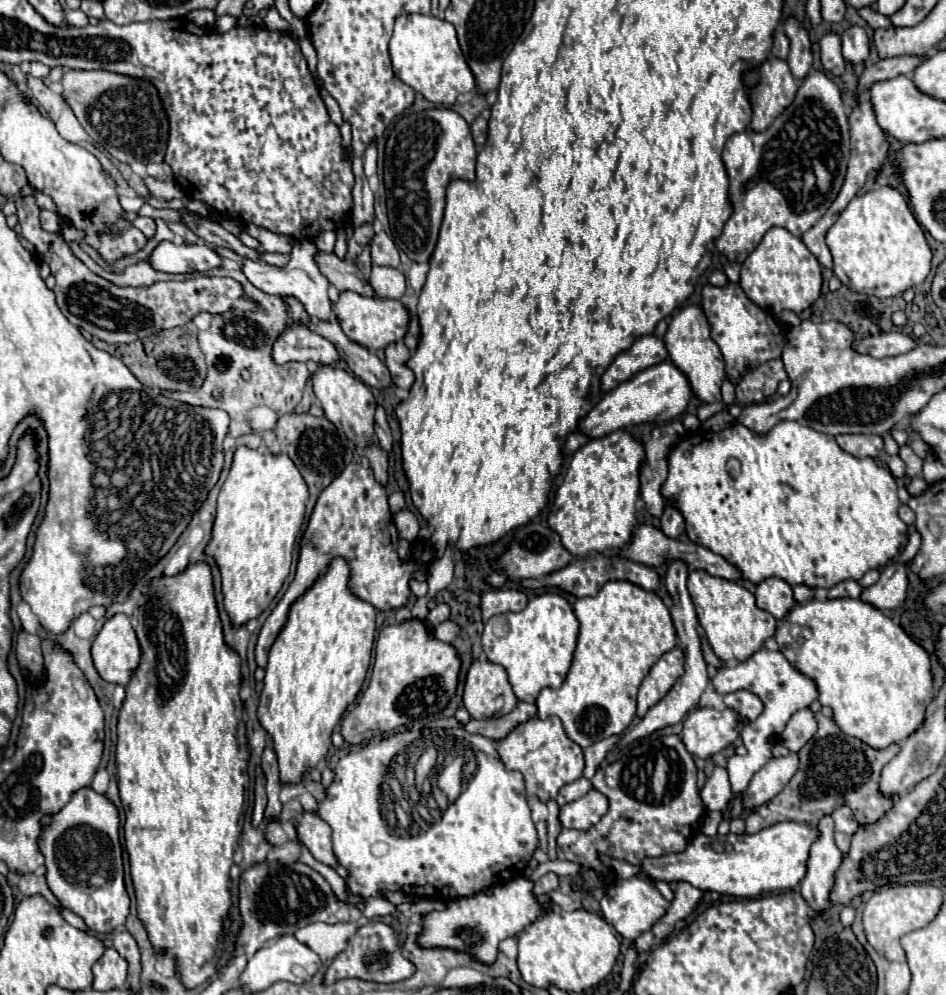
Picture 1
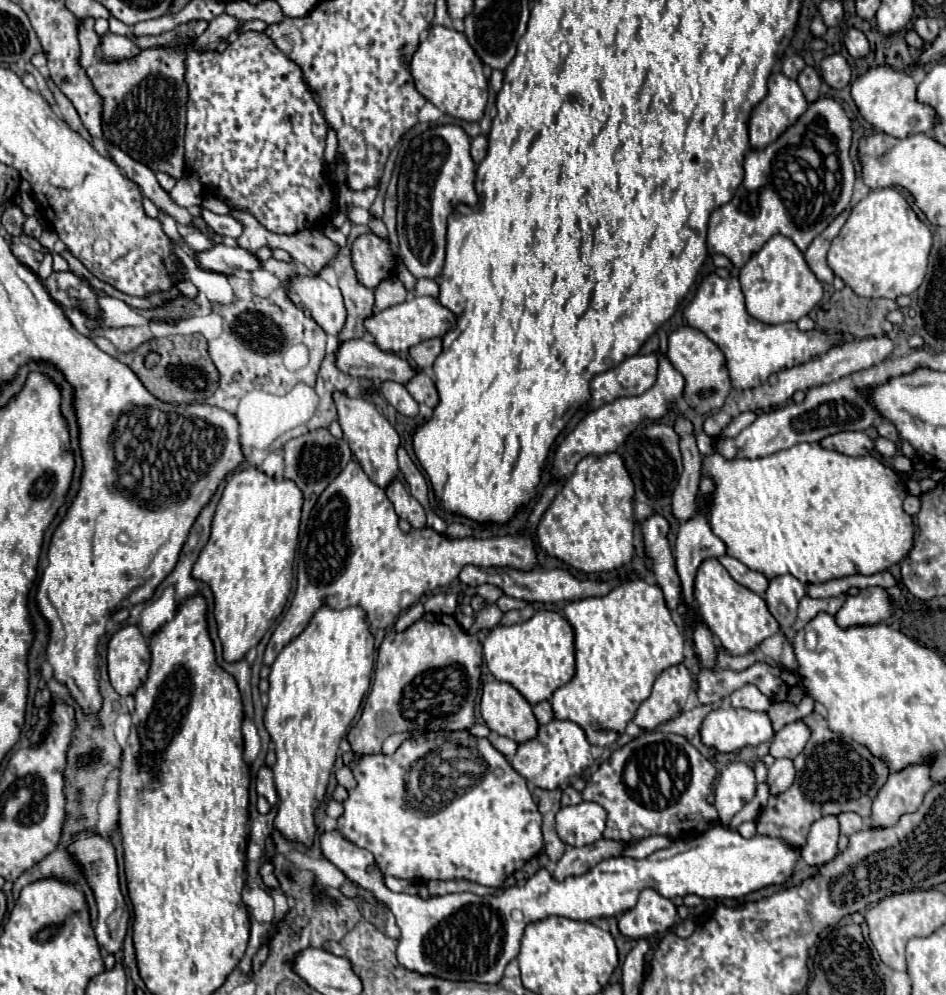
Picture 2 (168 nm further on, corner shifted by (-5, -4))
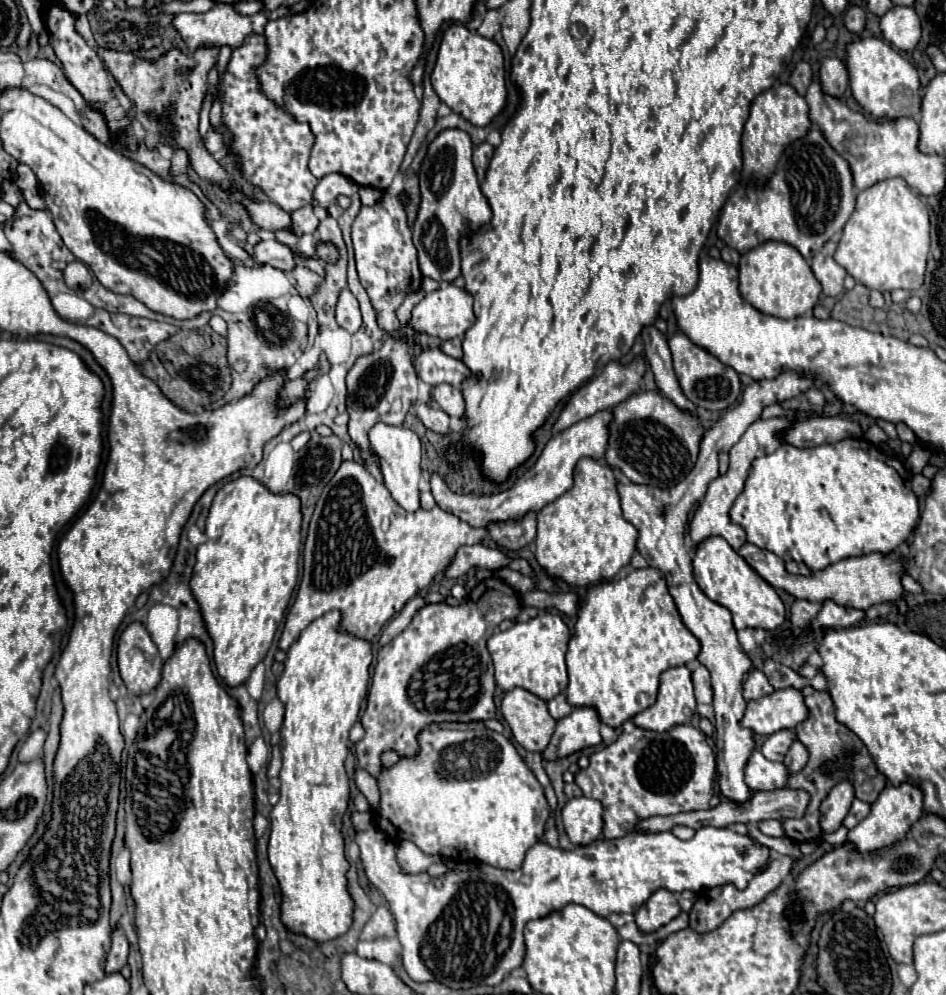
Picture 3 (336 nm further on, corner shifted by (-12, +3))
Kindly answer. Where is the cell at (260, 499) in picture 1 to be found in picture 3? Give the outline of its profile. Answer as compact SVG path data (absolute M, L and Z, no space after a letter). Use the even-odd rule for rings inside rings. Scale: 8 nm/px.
M240 476L238 480L224 484L212 502L204 530L206 542L198 546L190 588L200 604L206 628L214 640L214 662L218 674L230 686L246 682L252 668L266 656L276 628L284 618L292 592L298 584L298 558L302 546L300 526L302 510L298 496L290 492L274 494L252 476Z

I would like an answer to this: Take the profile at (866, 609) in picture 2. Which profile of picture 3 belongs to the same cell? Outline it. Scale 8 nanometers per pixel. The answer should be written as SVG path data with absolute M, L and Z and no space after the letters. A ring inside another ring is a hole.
M826 600L820 614L812 622L812 628L848 628L864 622L866 612L864 610L854 610L850 606L838 606L836 602Z

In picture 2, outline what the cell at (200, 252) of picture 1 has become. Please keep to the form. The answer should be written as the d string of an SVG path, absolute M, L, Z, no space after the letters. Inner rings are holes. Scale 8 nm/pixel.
M217 243L211 249L199 253L197 261L203 269L223 273L223 275L233 275L237 269L255 271L263 267L263 263L257 259L255 253L241 247L227 247L223 243Z

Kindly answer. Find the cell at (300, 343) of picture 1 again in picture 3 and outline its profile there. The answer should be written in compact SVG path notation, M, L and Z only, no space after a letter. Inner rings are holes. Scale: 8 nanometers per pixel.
M436 348L436 350L422 350L416 356L416 374L430 386L442 382L460 386L462 380L470 376L470 370L460 360L454 360Z

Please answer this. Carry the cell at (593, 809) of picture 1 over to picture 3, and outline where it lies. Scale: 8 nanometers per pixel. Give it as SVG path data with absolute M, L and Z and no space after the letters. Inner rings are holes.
M580 796L566 802L562 808L562 822L570 842L586 846L586 842L596 842L604 828L604 808L598 800Z

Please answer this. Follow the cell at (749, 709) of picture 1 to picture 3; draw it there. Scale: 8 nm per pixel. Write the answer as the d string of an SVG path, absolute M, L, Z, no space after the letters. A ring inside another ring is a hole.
M752 670L750 676L748 676L746 682L744 682L744 698L746 698L746 700L756 700L756 698L768 696L768 694L772 694L772 692L774 692L774 688L772 688L770 682L766 680L764 672Z

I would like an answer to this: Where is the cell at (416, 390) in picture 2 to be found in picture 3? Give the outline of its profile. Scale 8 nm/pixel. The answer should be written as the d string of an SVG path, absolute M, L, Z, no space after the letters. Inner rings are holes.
M436 384L430 388L430 398L436 400L436 404L448 416L454 416L454 418L464 416L464 398L462 398L458 388L454 388L450 384Z

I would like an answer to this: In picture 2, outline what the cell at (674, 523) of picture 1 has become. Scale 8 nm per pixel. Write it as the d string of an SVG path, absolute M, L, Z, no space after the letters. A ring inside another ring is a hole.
M677 417L673 425L675 433L679 435L679 445L683 453L683 473L679 485L673 493L673 515L679 521L687 521L695 515L695 493L701 479L701 453L697 449L693 423L685 417Z

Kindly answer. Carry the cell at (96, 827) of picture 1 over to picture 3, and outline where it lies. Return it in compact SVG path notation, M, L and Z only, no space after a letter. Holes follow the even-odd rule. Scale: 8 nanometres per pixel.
M116 924L116 928L112 930L112 948L106 958L106 972L120 972L120 968L126 964L126 958L128 958L128 940L122 924Z

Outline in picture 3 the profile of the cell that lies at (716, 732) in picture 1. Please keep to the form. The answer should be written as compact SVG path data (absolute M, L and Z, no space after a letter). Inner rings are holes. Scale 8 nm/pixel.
M784 688L774 690L770 696L750 700L746 704L746 714L742 726L758 736L770 736L784 728L796 728L808 716L800 690Z

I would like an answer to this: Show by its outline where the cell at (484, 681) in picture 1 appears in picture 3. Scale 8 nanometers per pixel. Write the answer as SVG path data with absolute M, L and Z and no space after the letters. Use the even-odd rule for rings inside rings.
M514 688L504 692L500 710L520 746L528 752L542 752L548 746L556 720L548 714L542 698L524 688Z

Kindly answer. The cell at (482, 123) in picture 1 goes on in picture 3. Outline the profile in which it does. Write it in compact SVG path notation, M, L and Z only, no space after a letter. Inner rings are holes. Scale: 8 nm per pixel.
M480 142L478 146L474 146L474 168L476 168L476 174L480 180L484 178L484 172L492 158L492 152L494 152L494 146L490 146L488 142Z

